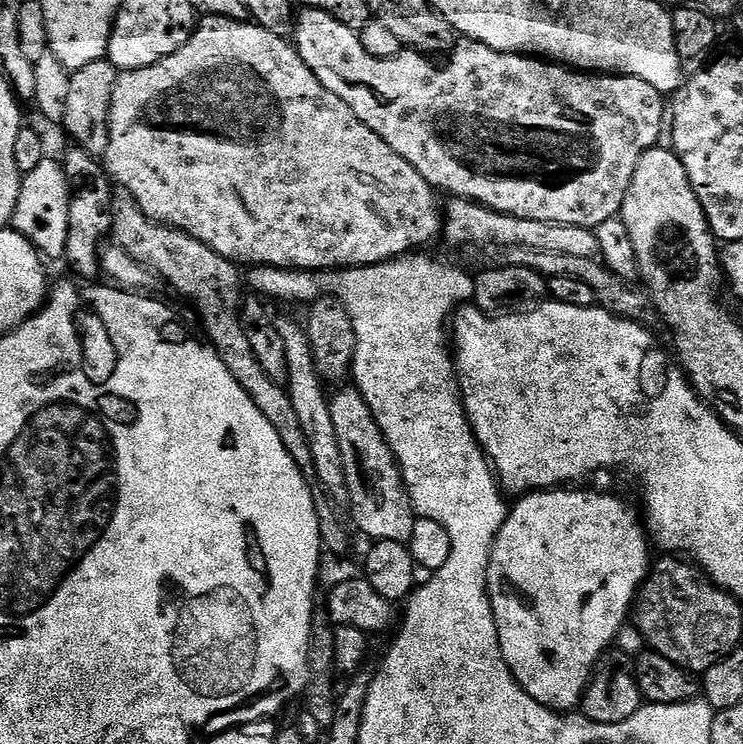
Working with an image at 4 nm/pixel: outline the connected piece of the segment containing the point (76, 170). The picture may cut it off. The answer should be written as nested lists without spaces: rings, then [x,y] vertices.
[[[79,146],[70,148],[64,160],[62,159],[62,167],[71,188],[71,200],[68,205],[67,248],[64,258],[77,272],[75,275],[81,281],[92,282],[95,281],[92,279],[96,275],[99,277],[102,272],[99,257],[102,238],[104,236],[106,238],[112,229],[111,200],[114,195],[112,184],[103,165]]]

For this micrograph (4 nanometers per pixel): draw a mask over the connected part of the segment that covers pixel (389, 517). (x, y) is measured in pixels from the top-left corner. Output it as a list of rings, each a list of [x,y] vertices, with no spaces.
[[[354,386],[340,388],[336,393],[331,393],[328,401],[330,418],[334,421],[334,434],[338,434],[338,450],[342,454],[344,467],[344,487],[347,499],[352,499],[352,520],[360,527],[364,536],[369,536],[369,541],[393,540],[399,544],[407,544],[410,534],[414,534],[414,522],[417,520],[416,511],[412,509],[412,500],[404,486],[404,479],[400,473],[400,465],[396,462],[396,455],[384,440],[380,427],[374,422],[370,408]]]

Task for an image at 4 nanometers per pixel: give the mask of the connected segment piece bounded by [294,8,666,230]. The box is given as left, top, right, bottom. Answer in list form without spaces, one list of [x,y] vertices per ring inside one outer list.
[[[304,8],[301,13],[301,16],[299,13],[294,20],[294,37],[296,36],[294,47],[302,62],[310,66],[314,78],[318,78],[318,82],[322,82],[326,90],[338,94],[338,98],[342,98],[342,102],[350,106],[350,110],[364,125],[383,138],[386,146],[390,146],[390,150],[406,158],[406,162],[410,162],[410,166],[414,166],[414,170],[418,170],[418,174],[422,174],[422,178],[426,178],[426,182],[441,193],[452,192],[448,194],[462,200],[474,200],[478,204],[483,204],[485,208],[493,208],[496,212],[506,213],[507,216],[530,218],[538,222],[573,224],[595,230],[602,222],[613,219],[619,213],[626,190],[634,178],[638,158],[647,148],[657,147],[656,139],[659,137],[662,114],[666,111],[666,100],[661,92],[650,86],[650,82],[642,82],[642,78],[589,74],[543,58],[522,56],[514,52],[499,52],[467,38],[461,39],[451,49],[447,57],[448,65],[445,68],[435,68],[425,53],[415,50],[402,50],[397,56],[390,58],[374,58],[366,54],[357,29],[338,22],[338,18],[317,8]]]

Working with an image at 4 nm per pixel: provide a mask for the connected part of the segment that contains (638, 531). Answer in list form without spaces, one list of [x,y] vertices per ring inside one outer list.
[[[557,486],[551,490],[533,490],[521,495],[515,505],[511,505],[504,524],[498,530],[496,541],[492,547],[492,557],[488,567],[488,597],[492,603],[492,613],[496,619],[496,630],[500,653],[506,662],[506,666],[512,672],[512,676],[534,698],[534,702],[547,708],[553,708],[555,712],[571,713],[581,707],[584,699],[584,690],[592,679],[594,669],[601,663],[604,651],[613,647],[616,635],[620,628],[624,627],[634,608],[636,593],[640,591],[640,585],[648,578],[650,564],[648,565],[648,548],[650,540],[642,527],[641,517],[624,500],[611,496],[608,492],[575,492],[572,486]]]

